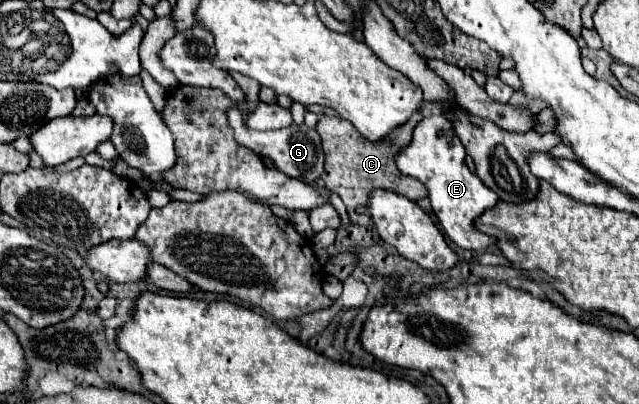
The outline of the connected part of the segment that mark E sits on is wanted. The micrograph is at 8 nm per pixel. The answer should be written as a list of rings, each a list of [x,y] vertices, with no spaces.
[[[428,102],[424,106],[427,106],[422,109],[424,118],[416,125],[414,139],[408,145],[408,149],[402,149],[398,153],[396,165],[402,175],[416,177],[426,185],[438,223],[458,247],[472,249],[472,251],[486,251],[496,243],[496,239],[478,231],[474,227],[474,221],[486,209],[494,207],[500,199],[464,165],[464,145],[458,139],[454,125],[448,119],[444,119],[438,107]]]

